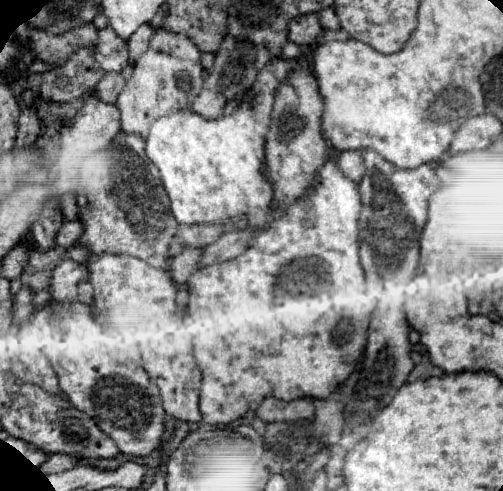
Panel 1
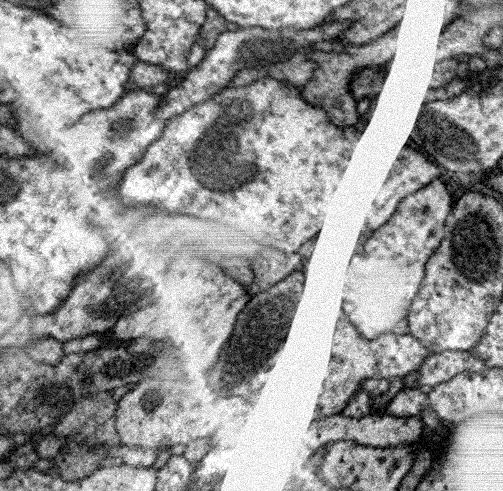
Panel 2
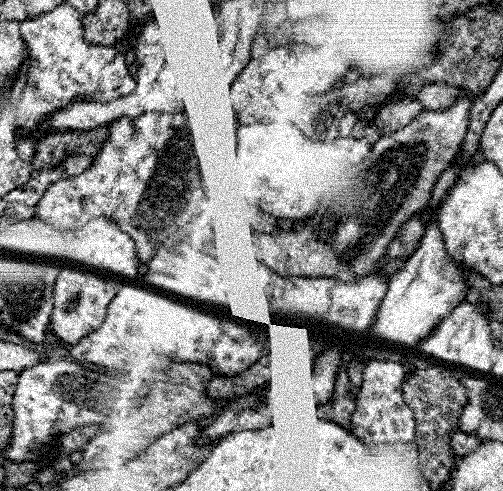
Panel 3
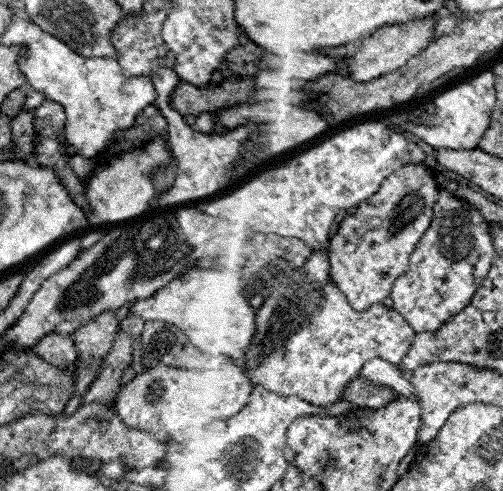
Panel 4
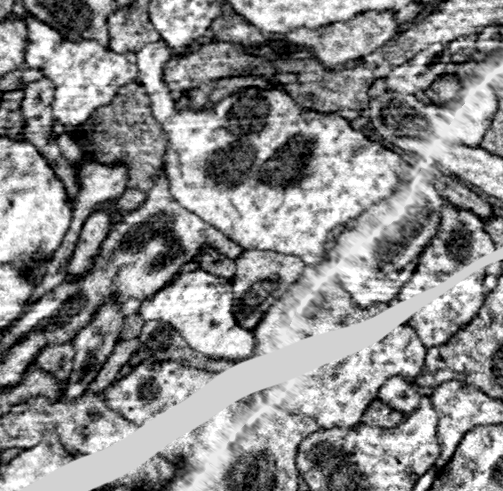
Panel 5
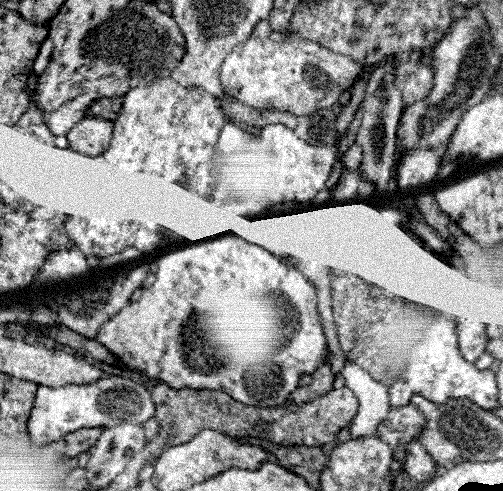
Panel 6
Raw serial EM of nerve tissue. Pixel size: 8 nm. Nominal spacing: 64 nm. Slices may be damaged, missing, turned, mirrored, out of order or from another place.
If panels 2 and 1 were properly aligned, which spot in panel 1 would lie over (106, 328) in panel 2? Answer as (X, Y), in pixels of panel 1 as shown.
(274, 90)

